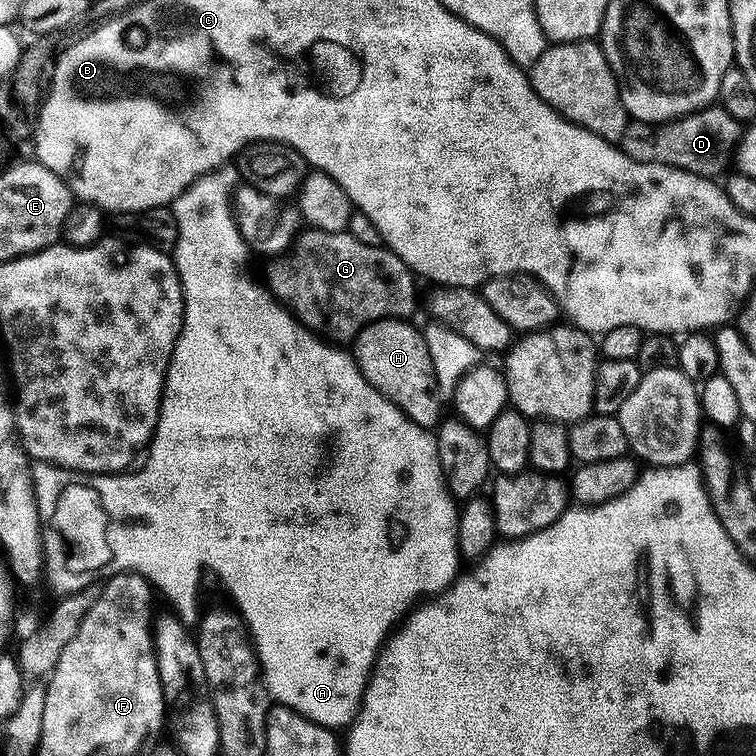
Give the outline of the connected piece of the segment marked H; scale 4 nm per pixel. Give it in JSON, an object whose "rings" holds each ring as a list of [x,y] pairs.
{"rings":[[[376,320],[357,334],[354,347],[354,359],[360,367],[360,373],[385,396],[394,406],[398,406],[418,426],[435,429],[442,420],[440,414],[440,396],[434,362],[430,362],[430,350],[426,350],[423,331],[419,327],[403,320]]]}

